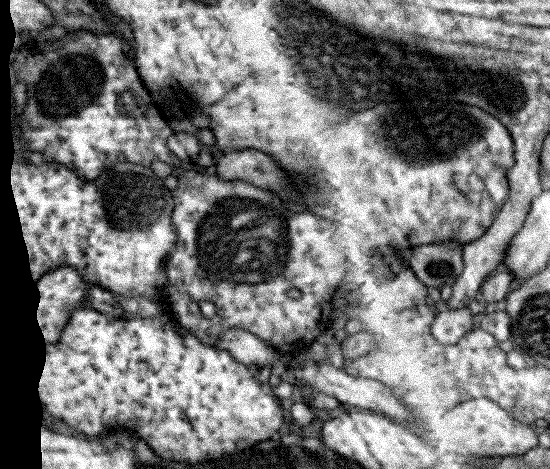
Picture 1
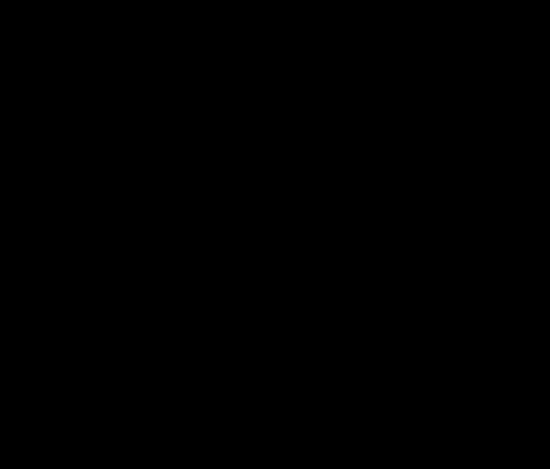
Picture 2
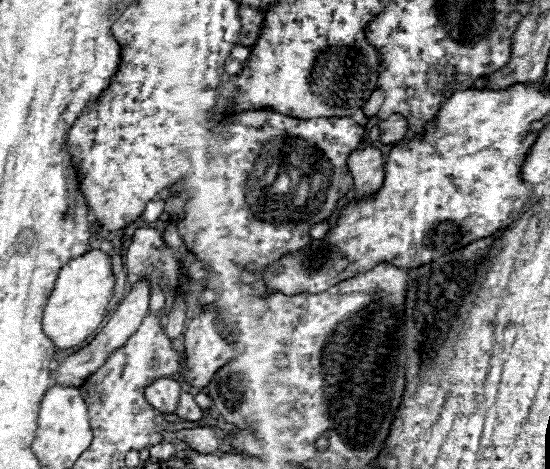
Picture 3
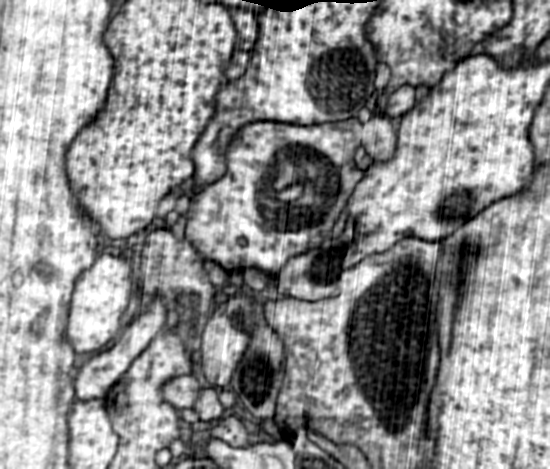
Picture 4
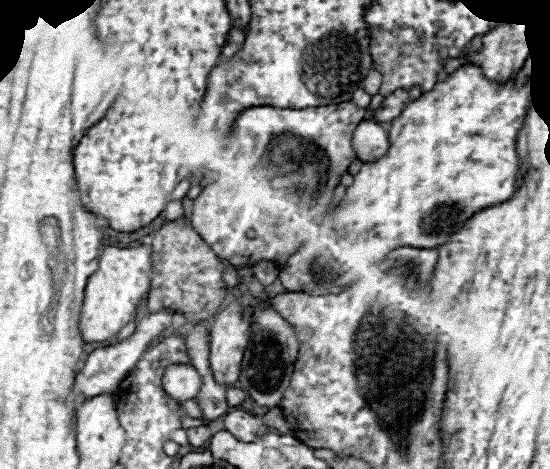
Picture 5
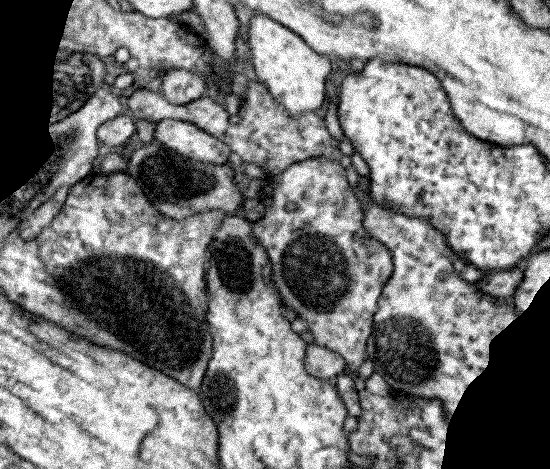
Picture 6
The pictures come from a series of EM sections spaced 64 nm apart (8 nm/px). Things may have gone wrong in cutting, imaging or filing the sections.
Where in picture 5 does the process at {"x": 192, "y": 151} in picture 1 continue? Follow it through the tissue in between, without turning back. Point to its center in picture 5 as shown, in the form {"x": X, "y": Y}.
{"x": 394, "y": 105}

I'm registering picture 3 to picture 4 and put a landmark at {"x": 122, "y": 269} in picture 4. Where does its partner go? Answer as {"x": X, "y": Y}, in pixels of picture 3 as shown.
{"x": 109, "y": 263}

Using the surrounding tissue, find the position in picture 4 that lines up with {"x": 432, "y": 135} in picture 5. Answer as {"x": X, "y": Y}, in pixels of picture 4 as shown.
{"x": 441, "y": 128}

